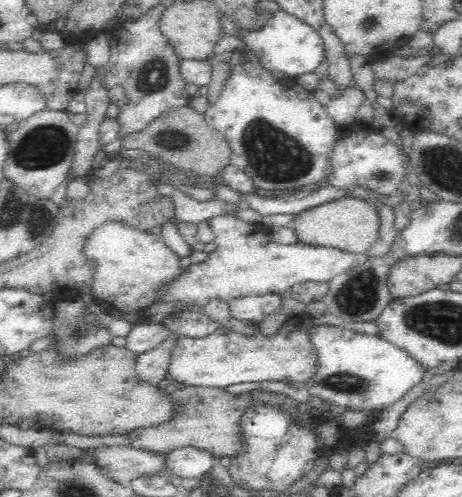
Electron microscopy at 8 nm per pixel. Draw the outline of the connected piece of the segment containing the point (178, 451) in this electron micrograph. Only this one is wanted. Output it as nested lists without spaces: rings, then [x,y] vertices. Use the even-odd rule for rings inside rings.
[[[195,446],[174,447],[163,453],[164,462],[171,472],[184,480],[200,478],[211,472],[214,457],[205,450]]]

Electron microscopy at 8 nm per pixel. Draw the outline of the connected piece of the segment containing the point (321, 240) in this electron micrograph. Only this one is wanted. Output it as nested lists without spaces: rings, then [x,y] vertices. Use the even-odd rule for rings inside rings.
[[[360,197],[342,198],[302,210],[294,216],[292,228],[298,242],[366,253],[377,239],[379,215],[376,207],[368,200]]]

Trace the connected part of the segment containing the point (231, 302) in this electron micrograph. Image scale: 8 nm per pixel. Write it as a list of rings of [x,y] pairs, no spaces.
[[[250,293],[227,298],[228,313],[231,317],[246,321],[260,322],[266,315],[281,309],[282,294]]]

